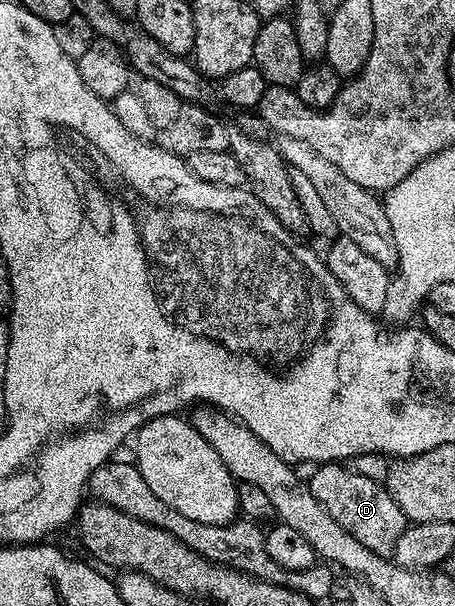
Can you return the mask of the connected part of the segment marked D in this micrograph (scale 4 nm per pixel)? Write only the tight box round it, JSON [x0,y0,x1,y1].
[309,463,409,557]

